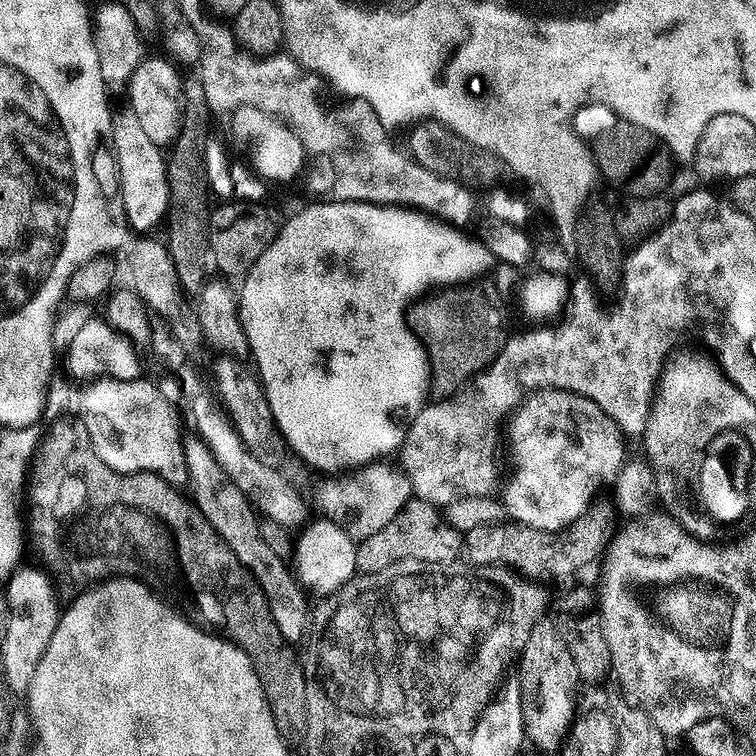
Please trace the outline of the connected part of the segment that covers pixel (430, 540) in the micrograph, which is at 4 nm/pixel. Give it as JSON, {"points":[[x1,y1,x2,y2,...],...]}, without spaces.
{"points":[[409,498,406,506,378,534,359,541,356,545,356,571,368,578,376,578,379,572,400,564,403,560,417,560,422,566,444,566,451,560,461,559,464,537,458,529,447,523,437,505]]}

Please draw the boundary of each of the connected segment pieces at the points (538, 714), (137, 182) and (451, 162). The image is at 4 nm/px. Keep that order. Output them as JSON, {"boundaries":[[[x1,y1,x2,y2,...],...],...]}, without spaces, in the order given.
{"boundaries":[[[538,626,532,632,531,639,521,653,518,662,520,667,522,666,524,677,520,680,518,695,521,710,524,712,524,734,527,743,532,743,544,752,559,753,562,745,569,739,578,716,576,684,579,685,581,679,574,666,574,658,570,658,570,650,566,650,559,631,555,627,544,627]],[[131,106,112,113,112,152,116,155,116,168,120,172,120,197,123,203,128,203,124,212,131,212,130,220,134,220,144,232,148,232,148,224,156,228,168,215,166,156,142,130,138,115]],[[423,120,409,132,411,132,408,138,409,147,407,146,409,155,424,169,438,176,458,182,473,192,479,190,490,192,497,189,503,183,501,181,504,176,507,177,508,169,500,156,493,151,483,150,480,146,466,142,437,120]]]}

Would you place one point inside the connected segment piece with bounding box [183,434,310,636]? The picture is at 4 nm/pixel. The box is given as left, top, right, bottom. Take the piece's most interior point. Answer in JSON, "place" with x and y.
{"place":[232,515]}

